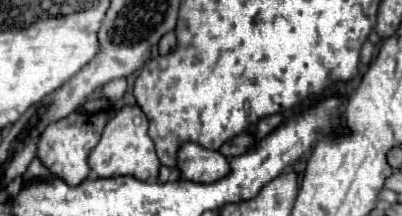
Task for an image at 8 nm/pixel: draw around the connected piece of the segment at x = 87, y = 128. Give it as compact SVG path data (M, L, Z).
M74 111L74 113L70 113L70 117L64 117L64 119L56 121L56 123L50 123L44 129L42 137L38 139L36 157L58 179L66 181L68 185L80 185L90 175L88 153L100 141L102 129L108 123L108 119L110 119L110 111L96 111L96 113Z

